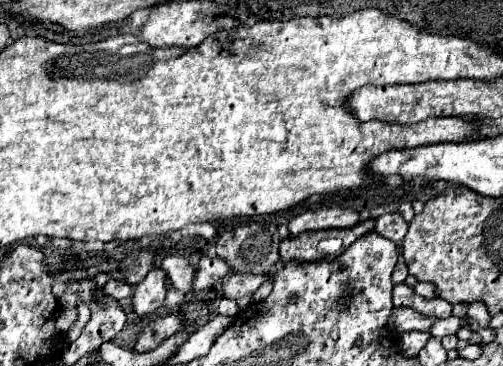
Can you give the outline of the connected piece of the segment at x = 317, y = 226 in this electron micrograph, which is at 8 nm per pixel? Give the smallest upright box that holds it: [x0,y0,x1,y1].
[287,208,361,236]

